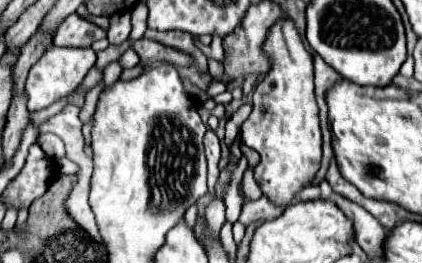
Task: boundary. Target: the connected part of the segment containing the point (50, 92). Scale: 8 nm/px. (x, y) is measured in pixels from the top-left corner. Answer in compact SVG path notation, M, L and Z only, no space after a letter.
M50 47L38 63L32 65L30 75L26 79L26 97L28 97L28 111L40 111L50 107L52 103L66 99L70 93L78 89L82 79L86 77L88 69L96 63L96 53L92 49L72 49L72 47Z

